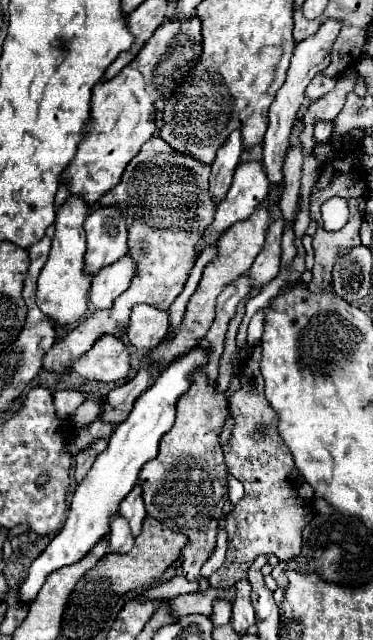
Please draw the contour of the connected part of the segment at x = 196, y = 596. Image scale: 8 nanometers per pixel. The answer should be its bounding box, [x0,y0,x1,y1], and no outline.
[169,588,235,618]

